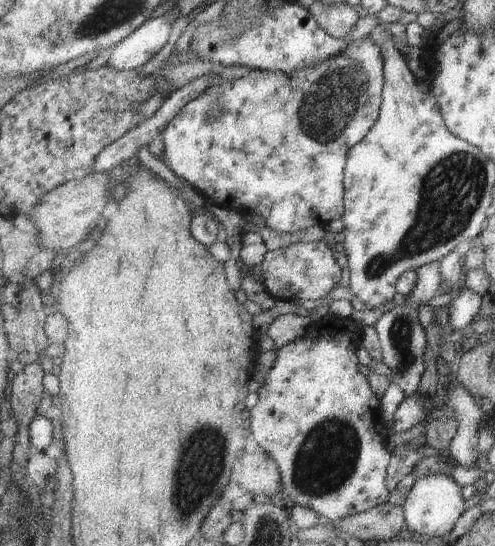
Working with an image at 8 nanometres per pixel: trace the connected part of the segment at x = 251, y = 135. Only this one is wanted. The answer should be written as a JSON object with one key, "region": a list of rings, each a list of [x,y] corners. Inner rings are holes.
{"region":[[[367,37],[361,41],[352,43],[351,49],[343,52],[341,56],[335,56],[323,64],[301,68],[295,72],[271,72],[266,70],[252,69],[247,76],[231,78],[218,76],[215,84],[207,92],[203,92],[199,98],[189,103],[181,114],[169,124],[169,128],[162,134],[165,144],[164,162],[179,176],[183,177],[192,186],[202,193],[208,202],[218,204],[226,209],[241,211],[245,214],[259,214],[266,224],[279,234],[295,234],[299,230],[308,231],[311,228],[326,227],[333,220],[345,218],[345,168],[347,158],[353,147],[363,142],[373,127],[380,122],[381,107],[384,104],[384,90],[386,85],[385,76],[385,52],[377,40]]]}

